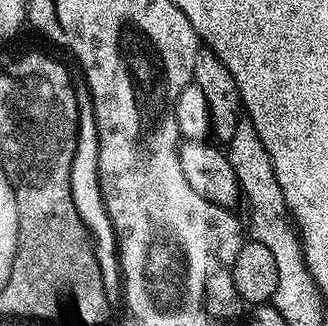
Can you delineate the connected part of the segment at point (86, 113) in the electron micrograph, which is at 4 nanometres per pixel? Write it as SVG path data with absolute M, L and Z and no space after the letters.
M59 46L53 51L52 56L66 68L71 83L74 84L75 98L78 100L79 106L78 147L75 148L73 167L70 172L71 198L92 237L108 301L116 304L116 301L121 301L122 298L122 271L119 264L119 247L116 245L116 234L113 232L113 222L109 218L109 213L106 212L105 202L101 196L100 141L98 140L92 94L89 92L85 70L73 51L65 46Z

